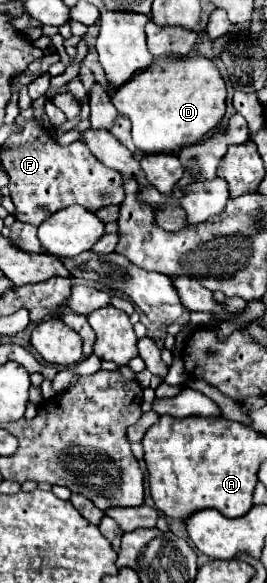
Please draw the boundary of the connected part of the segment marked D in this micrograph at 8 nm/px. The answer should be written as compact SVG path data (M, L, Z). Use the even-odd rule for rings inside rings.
M196 54L188 60L160 56L154 64L116 90L112 104L132 122L132 140L144 152L172 152L202 140L226 112L226 84L216 64Z

